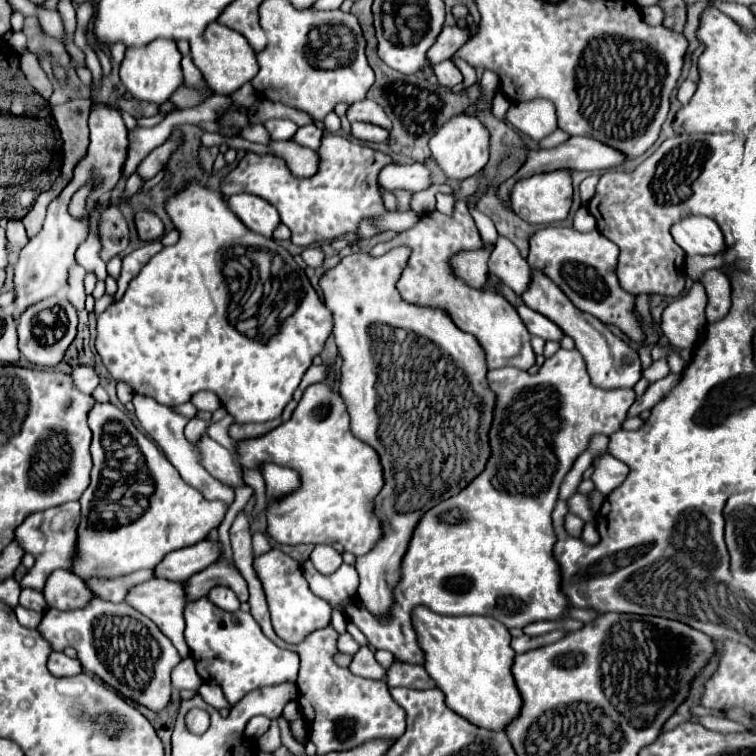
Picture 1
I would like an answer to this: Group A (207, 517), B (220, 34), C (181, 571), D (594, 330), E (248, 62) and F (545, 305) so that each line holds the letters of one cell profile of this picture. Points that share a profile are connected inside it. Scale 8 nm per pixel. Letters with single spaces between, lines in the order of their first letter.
A
B E
C
D F

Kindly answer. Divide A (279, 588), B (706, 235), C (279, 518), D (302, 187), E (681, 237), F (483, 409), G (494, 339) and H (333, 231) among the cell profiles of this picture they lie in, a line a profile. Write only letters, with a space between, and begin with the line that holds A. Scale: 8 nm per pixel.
A
B E
C
D H
F
G

